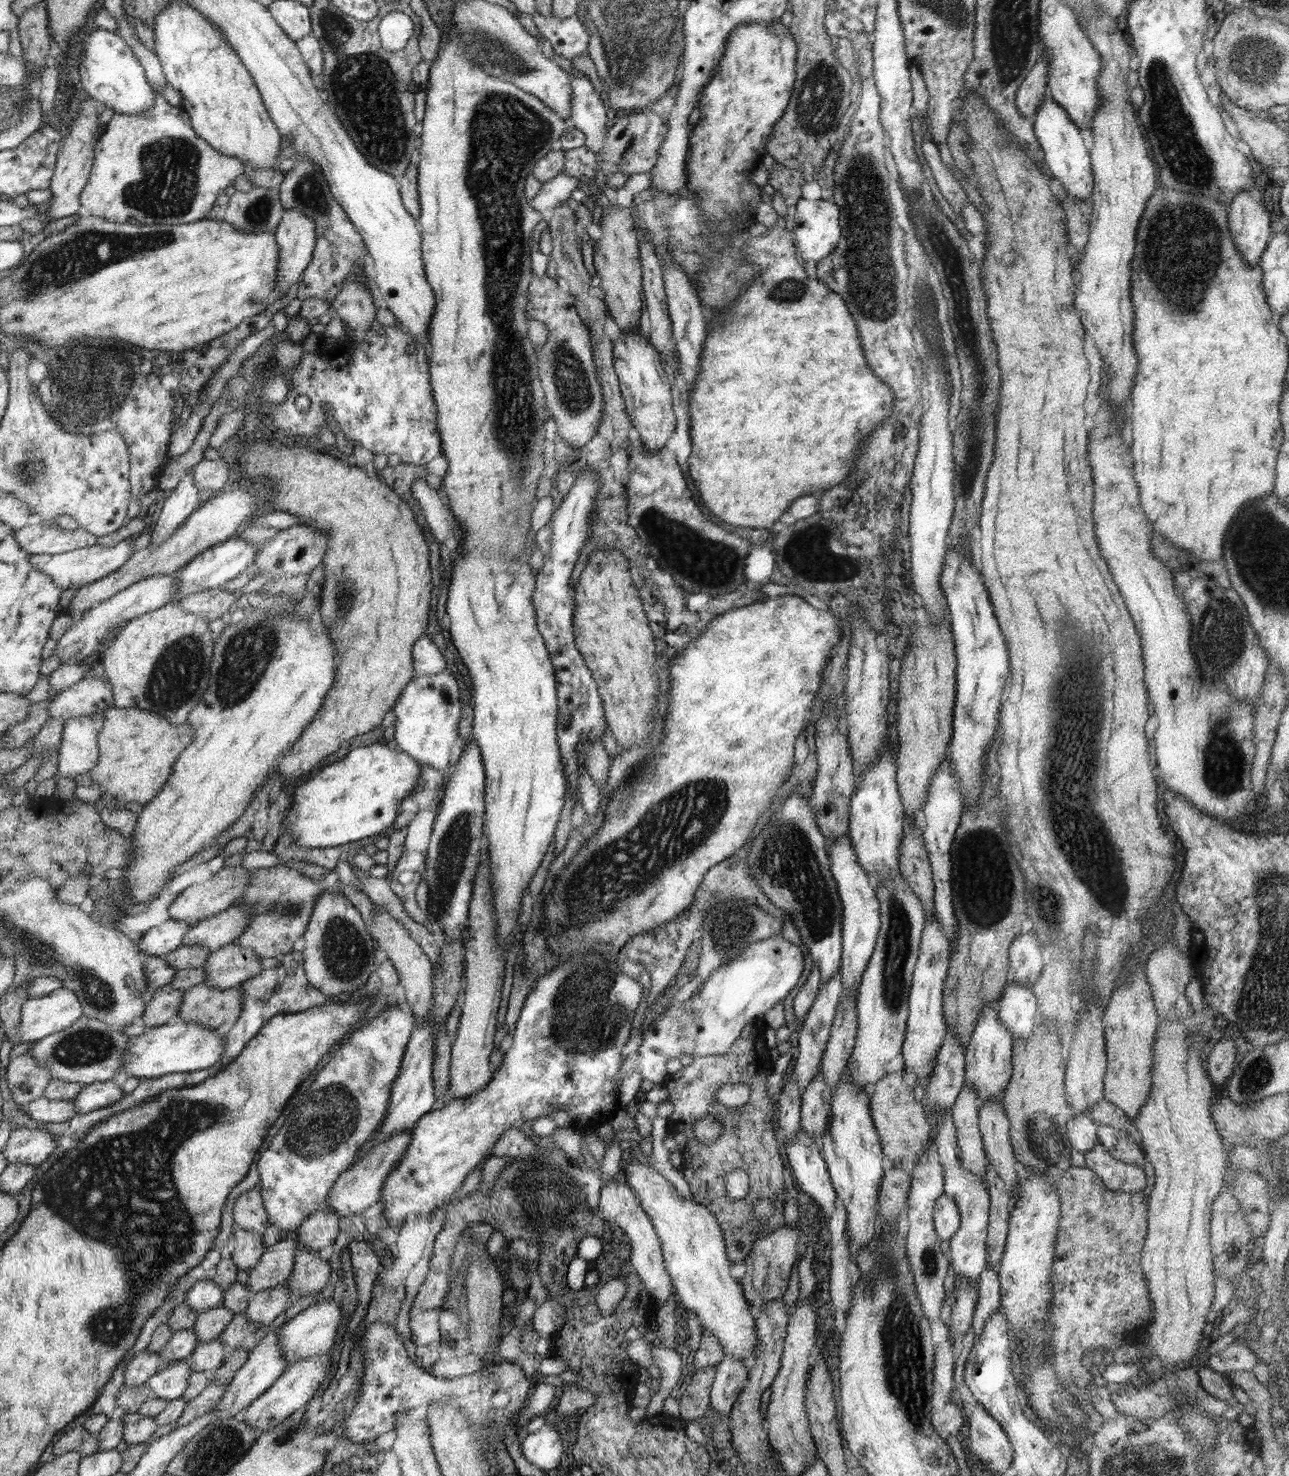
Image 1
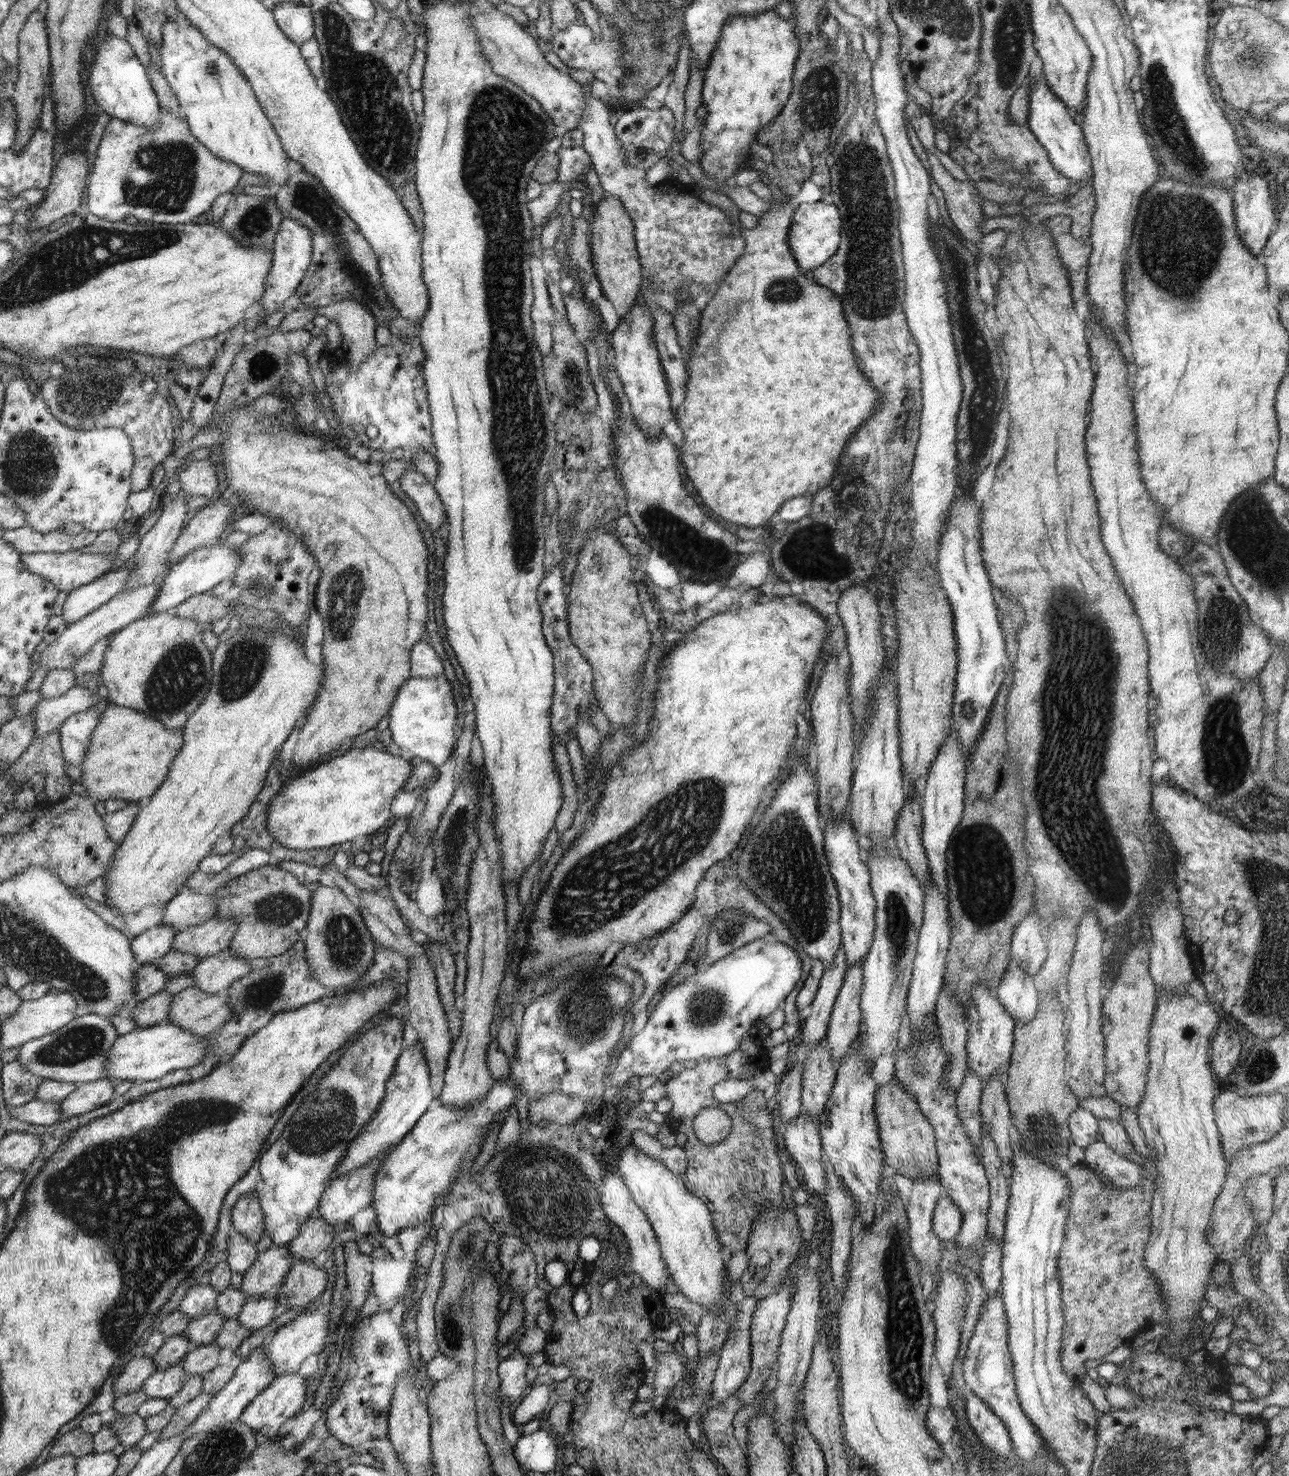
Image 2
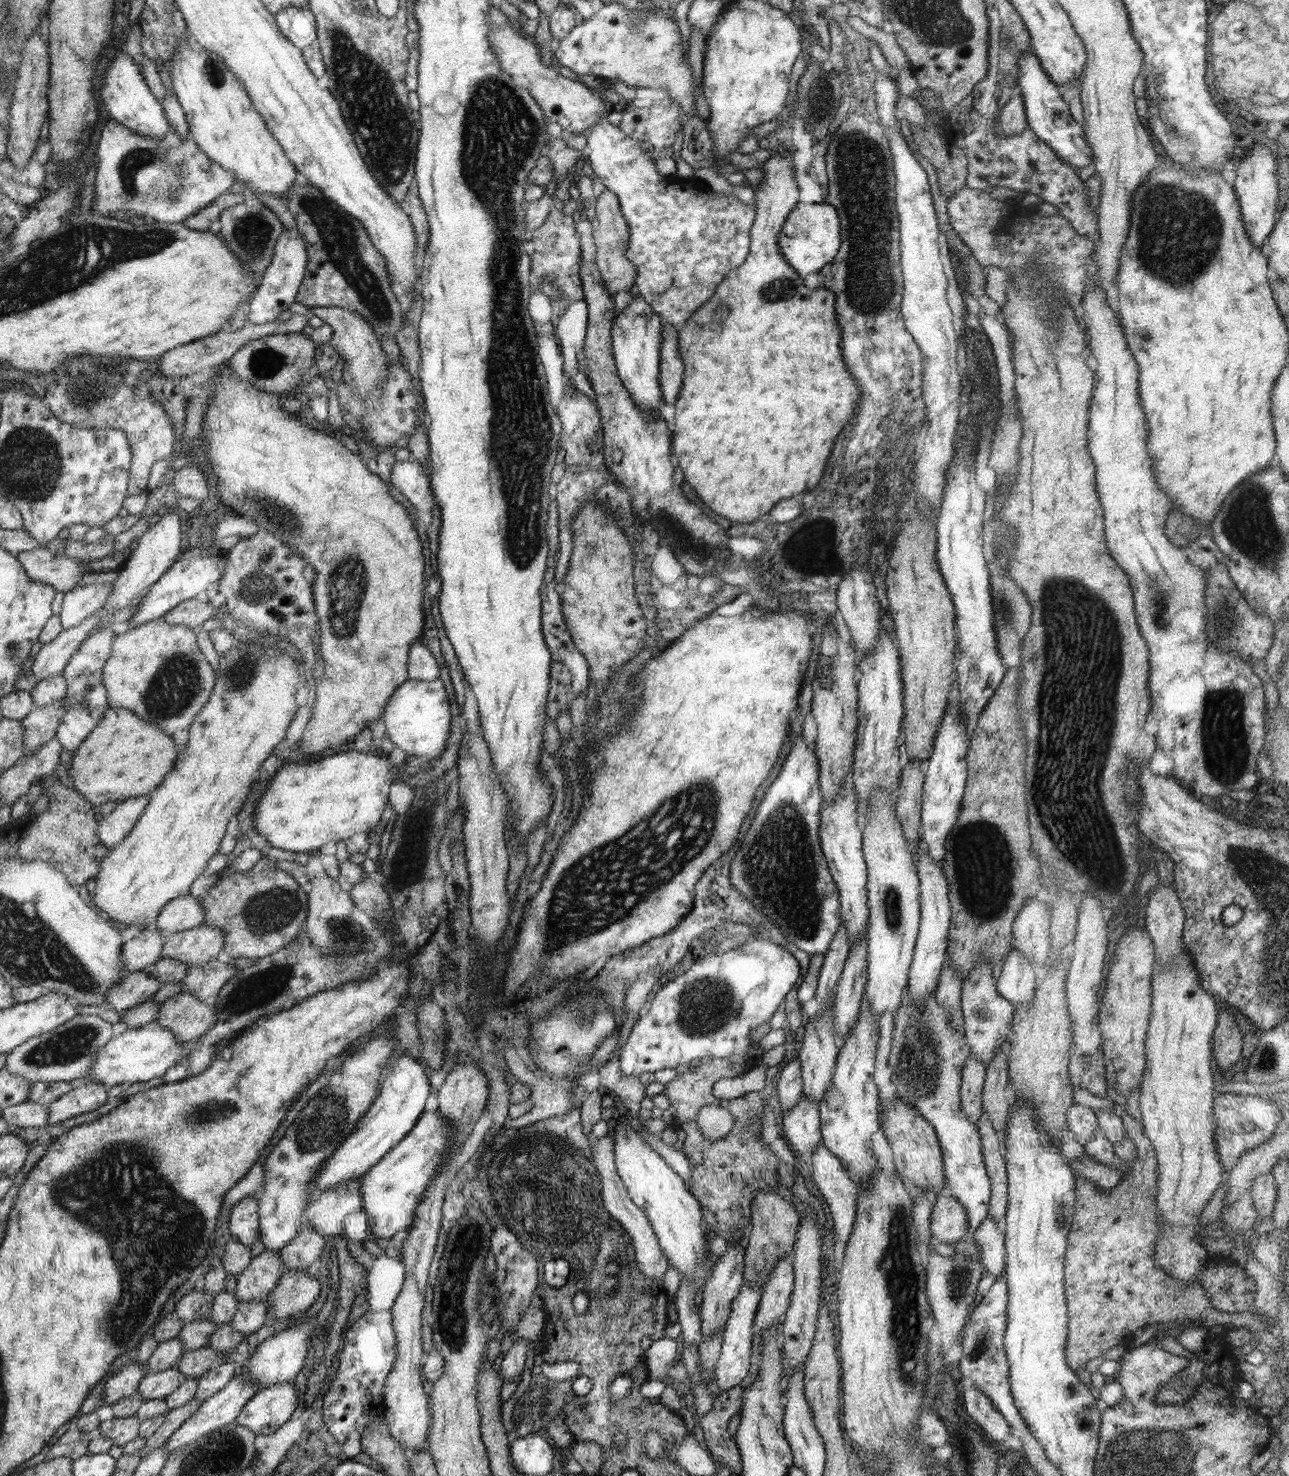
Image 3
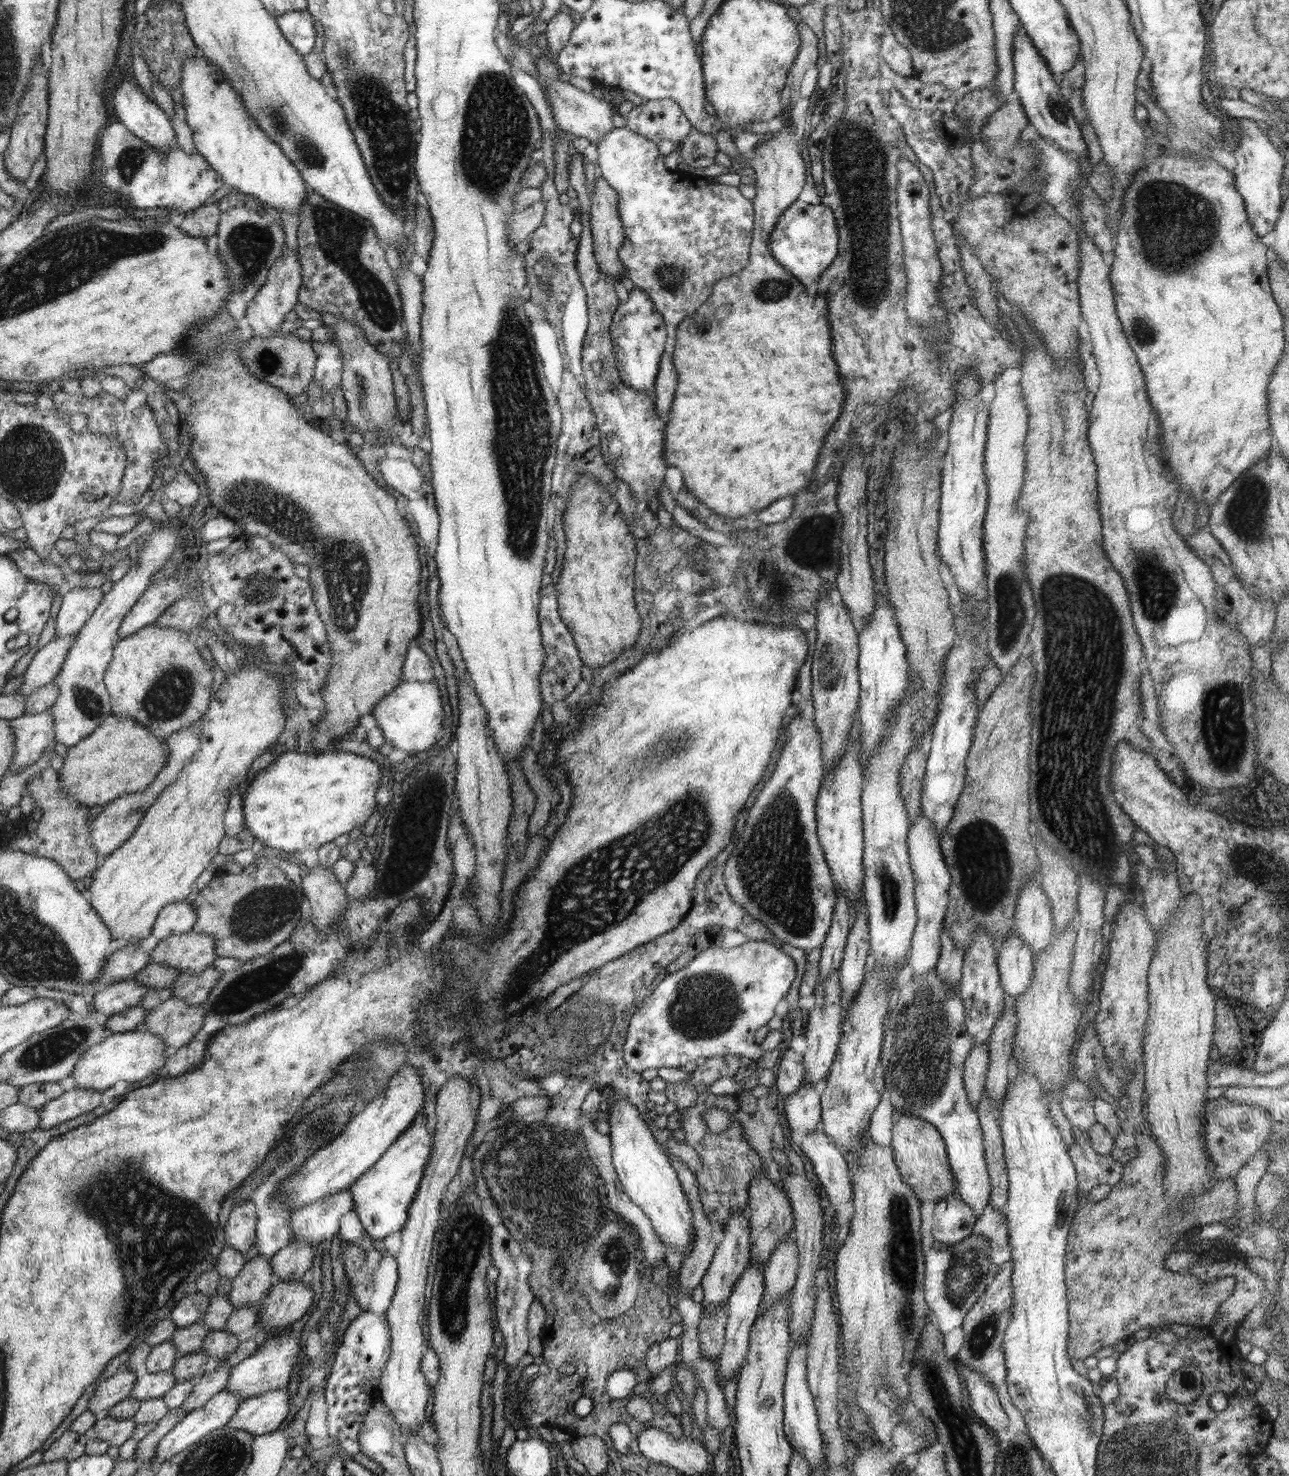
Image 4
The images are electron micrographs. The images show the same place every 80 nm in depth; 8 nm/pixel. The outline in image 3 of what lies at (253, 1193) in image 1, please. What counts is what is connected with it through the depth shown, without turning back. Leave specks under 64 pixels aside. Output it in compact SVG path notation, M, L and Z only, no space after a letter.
M256 1194L243 1198L231 1208L229 1229L231 1236L244 1246L250 1247L261 1240L260 1206Z

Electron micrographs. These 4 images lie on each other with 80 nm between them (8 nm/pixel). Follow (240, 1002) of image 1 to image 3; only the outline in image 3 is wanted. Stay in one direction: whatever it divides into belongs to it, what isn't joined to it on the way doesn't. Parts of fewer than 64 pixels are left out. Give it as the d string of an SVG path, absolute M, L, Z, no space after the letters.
M178 993L161 1004L157 1022L172 1030L182 1043L194 1043L220 1021L218 1006L212 1000L204 1001L196 994Z

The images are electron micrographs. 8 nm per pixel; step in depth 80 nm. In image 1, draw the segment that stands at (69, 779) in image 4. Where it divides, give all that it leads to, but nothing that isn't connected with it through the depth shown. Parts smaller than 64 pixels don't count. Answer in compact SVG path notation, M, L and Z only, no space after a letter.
M107 707L98 734L100 758L89 770L93 786L104 790L104 799L145 805L160 794L172 776L174 764L193 741L193 727L187 722L173 724L166 716L141 709Z

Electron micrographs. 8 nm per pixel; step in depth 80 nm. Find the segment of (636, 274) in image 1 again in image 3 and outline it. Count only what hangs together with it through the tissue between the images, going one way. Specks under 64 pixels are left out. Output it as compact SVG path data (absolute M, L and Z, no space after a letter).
M598 188L595 198L595 219L591 221L592 234L596 245L596 266L600 270L601 279L605 282L607 289L614 297L620 290L634 293L636 268L626 258L625 252L630 241L630 230L627 220L622 214L618 197L606 188Z

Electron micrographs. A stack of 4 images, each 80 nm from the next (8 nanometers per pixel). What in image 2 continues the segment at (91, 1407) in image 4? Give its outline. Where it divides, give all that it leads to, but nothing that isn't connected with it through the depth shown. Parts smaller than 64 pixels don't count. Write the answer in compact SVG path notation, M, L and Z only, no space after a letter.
M140 1354L129 1360L123 1366L121 1374L114 1380L114 1395L118 1399L121 1395L131 1394L143 1388L143 1382L158 1368L154 1366L151 1356Z

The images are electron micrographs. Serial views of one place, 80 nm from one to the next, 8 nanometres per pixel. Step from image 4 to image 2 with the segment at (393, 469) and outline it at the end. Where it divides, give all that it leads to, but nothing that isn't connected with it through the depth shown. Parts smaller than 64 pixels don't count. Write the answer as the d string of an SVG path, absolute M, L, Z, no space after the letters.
M415 469L404 472L400 484L402 491L414 502L419 515L432 532L444 532L447 524L446 511L433 484Z

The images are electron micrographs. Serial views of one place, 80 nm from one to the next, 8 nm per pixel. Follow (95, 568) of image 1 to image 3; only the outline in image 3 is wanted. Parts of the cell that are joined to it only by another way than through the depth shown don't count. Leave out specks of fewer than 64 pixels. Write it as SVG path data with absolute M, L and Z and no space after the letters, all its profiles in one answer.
M44 547L19 552L16 557L30 579L34 582L49 583L50 586L64 593L78 587L78 581L90 573L88 566L84 565L84 563L89 563L88 561L55 555Z

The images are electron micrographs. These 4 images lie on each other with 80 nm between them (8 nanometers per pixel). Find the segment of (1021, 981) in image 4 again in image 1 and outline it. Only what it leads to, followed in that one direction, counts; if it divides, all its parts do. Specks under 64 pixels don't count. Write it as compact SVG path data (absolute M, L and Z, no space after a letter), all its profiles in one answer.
M1008 982L996 1007L1003 1025L1011 1032L1013 1040L1029 1037L1039 1022L1037 997L1031 988Z

